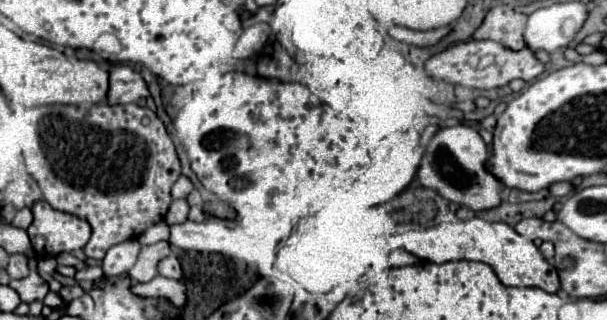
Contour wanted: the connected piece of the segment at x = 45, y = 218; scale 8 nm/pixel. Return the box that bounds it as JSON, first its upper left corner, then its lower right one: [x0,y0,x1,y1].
[26,200,92,256]

